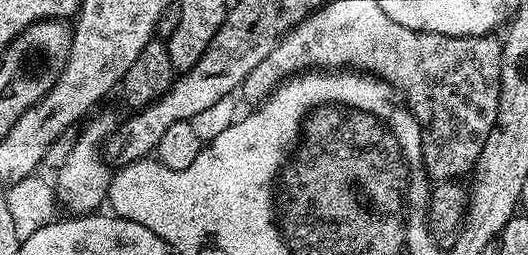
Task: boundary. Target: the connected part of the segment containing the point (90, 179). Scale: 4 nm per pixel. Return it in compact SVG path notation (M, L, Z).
M96 110L78 128L73 149L69 149L69 157L65 157L65 161L54 172L53 186L58 206L62 210L64 207L67 210L64 212L70 213L72 216L90 215L98 212L107 201L107 190L111 184L113 171L112 168L109 169L103 164L99 150L102 149L106 139L108 142L114 136L117 118L115 119L113 112L103 110Z

